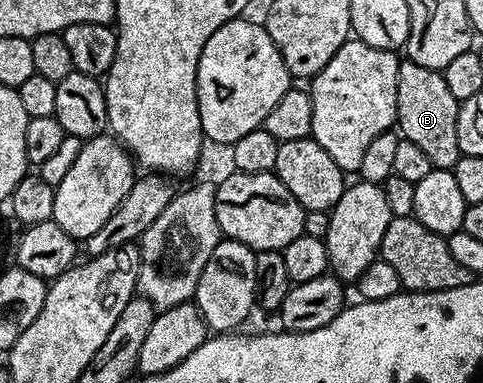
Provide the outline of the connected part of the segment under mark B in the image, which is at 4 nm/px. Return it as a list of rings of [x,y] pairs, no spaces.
[[[410,60],[399,63],[397,72],[397,130],[402,137],[409,139],[425,156],[429,156],[432,167],[436,170],[454,170],[460,158],[459,145],[457,144],[457,116],[459,115],[460,99],[449,92],[449,84],[445,84],[442,73],[429,68],[421,68],[421,64]]]

